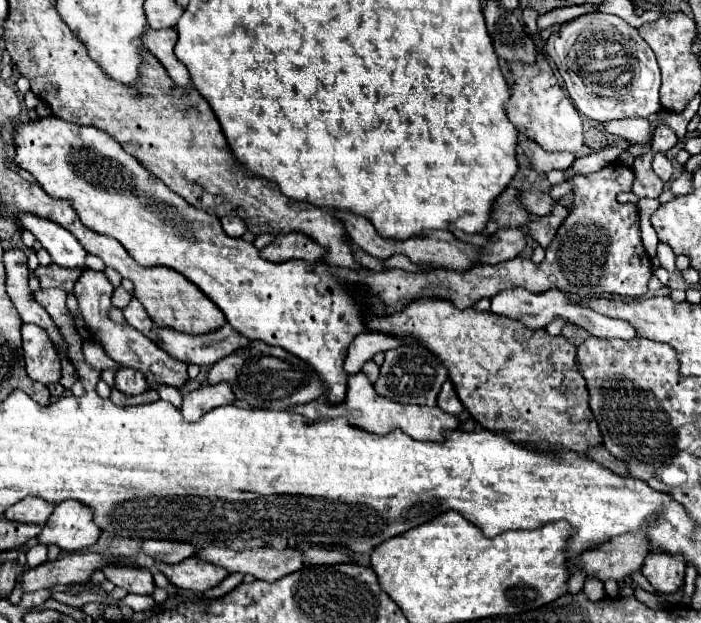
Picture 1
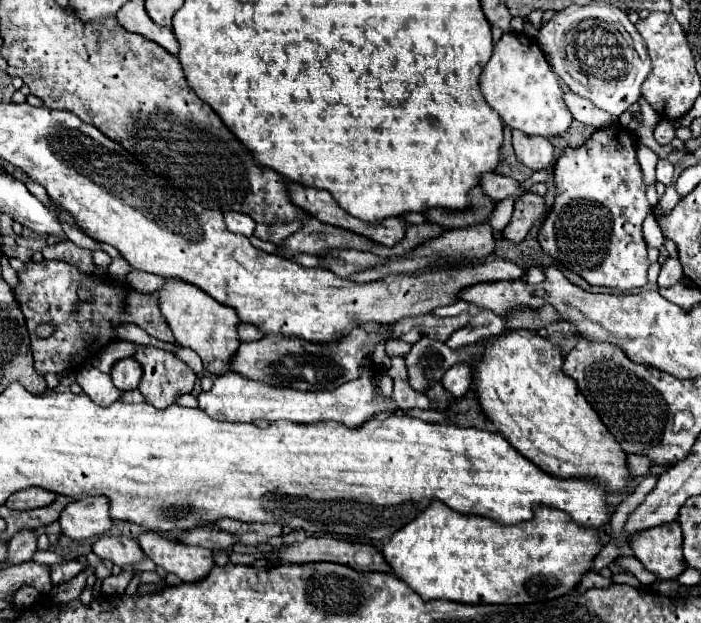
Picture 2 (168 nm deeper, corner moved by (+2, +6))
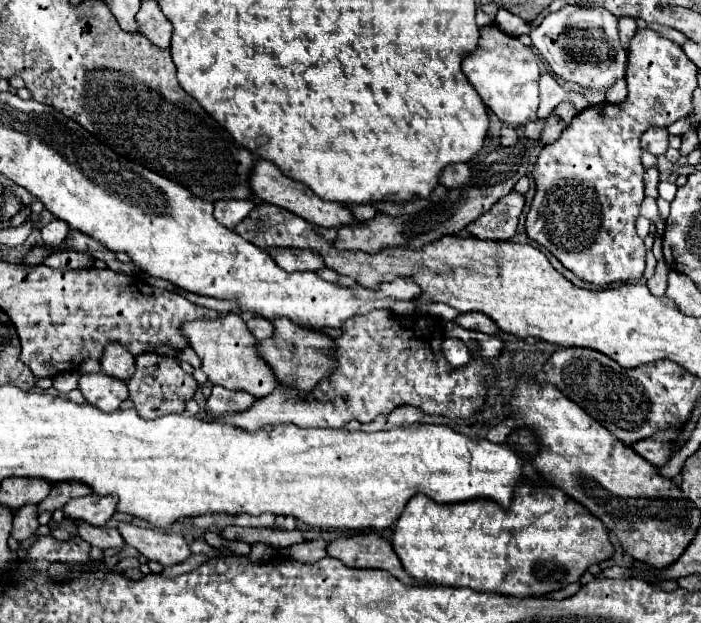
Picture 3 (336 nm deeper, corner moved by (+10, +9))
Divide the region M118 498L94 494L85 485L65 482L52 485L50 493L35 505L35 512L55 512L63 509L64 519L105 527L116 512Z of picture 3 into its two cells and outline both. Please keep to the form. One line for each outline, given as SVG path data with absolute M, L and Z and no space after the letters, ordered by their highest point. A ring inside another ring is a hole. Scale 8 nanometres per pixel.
M65 482L63 484L52 485L50 493L43 501L35 505L35 512L55 512L65 507L69 500L87 496L91 493L85 485L75 484L74 482Z
M90 493L69 500L63 508L64 519L86 523L86 525L105 527L116 512L118 498L111 495L101 496Z

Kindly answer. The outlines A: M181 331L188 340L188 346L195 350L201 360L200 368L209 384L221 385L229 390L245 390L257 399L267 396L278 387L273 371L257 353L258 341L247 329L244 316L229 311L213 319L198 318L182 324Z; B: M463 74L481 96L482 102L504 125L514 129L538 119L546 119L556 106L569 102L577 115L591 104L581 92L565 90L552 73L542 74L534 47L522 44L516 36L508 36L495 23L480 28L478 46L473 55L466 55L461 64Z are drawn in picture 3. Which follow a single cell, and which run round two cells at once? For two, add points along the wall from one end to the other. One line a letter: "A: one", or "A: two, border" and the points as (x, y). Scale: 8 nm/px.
A: one
B: two, border (542, 74), (538, 79), (539, 102), (536, 111), (538, 118)

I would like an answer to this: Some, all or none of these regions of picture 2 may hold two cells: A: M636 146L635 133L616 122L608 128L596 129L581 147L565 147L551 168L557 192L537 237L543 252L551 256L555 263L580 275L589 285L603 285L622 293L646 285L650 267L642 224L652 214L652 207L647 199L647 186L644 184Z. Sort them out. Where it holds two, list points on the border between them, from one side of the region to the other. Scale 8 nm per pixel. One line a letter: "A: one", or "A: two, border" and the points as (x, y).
A: one

